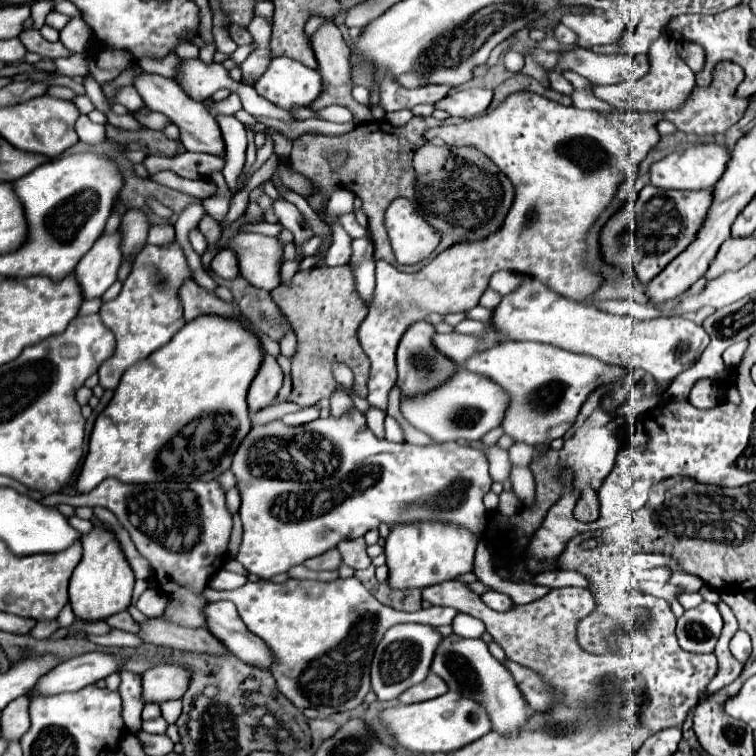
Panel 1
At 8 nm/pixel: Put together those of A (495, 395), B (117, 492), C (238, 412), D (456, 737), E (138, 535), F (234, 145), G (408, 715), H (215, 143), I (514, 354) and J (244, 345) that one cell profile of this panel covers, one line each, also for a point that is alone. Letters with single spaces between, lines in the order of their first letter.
A
B E
C J
D G
F
H
I

